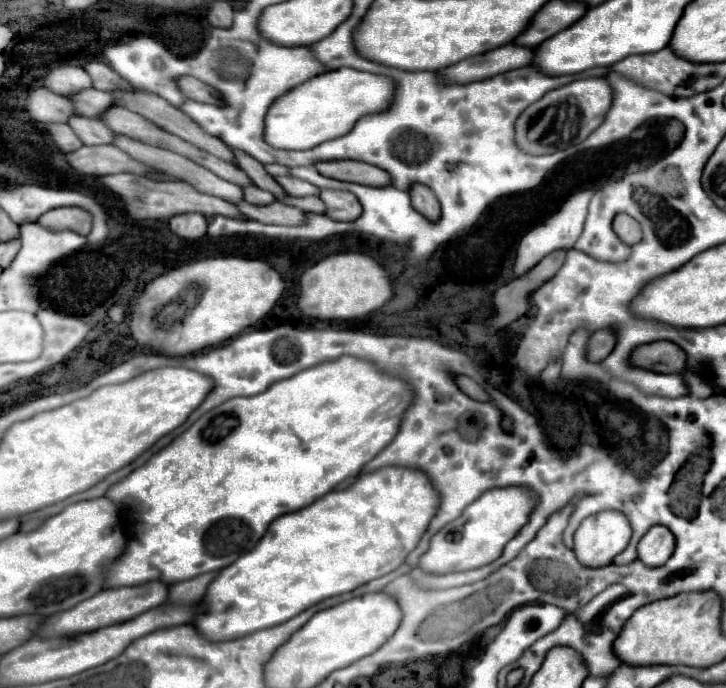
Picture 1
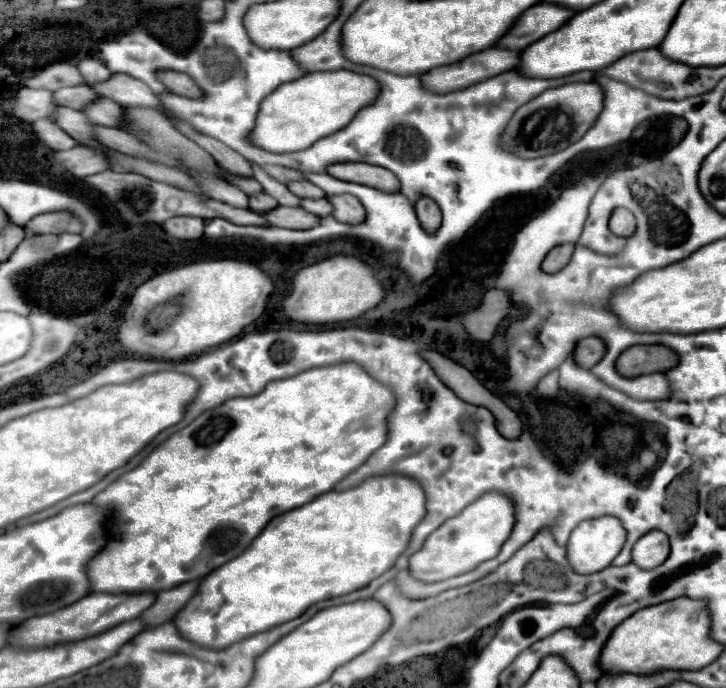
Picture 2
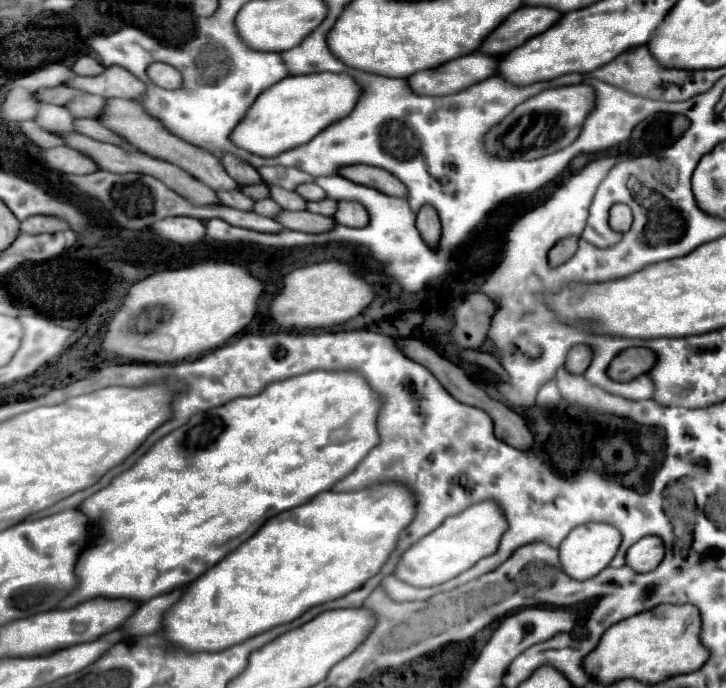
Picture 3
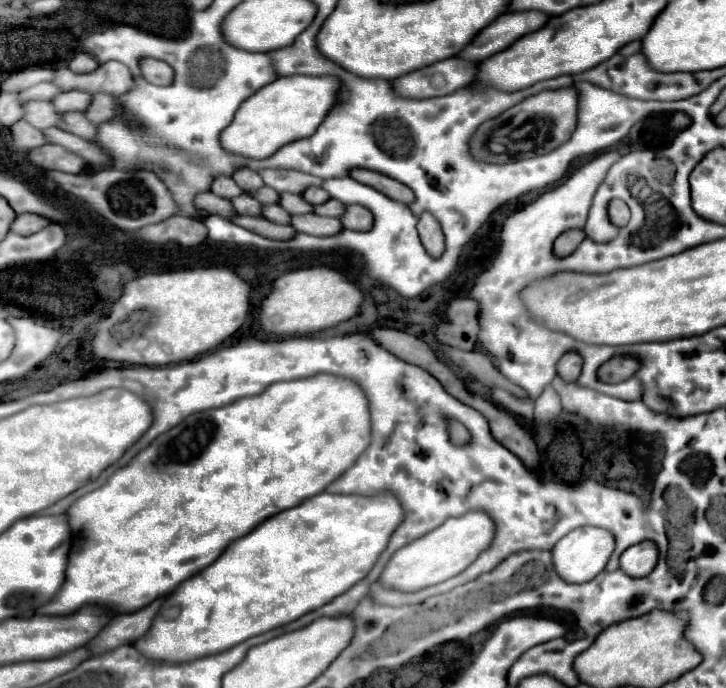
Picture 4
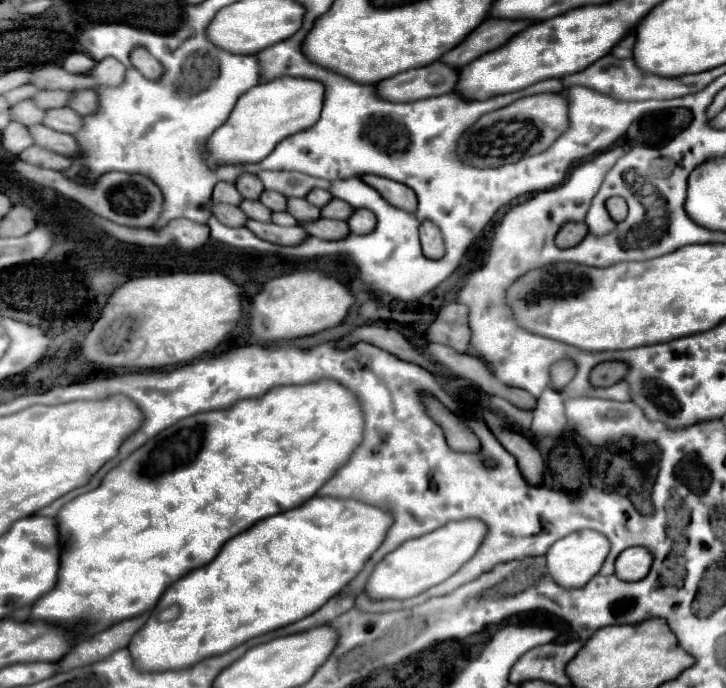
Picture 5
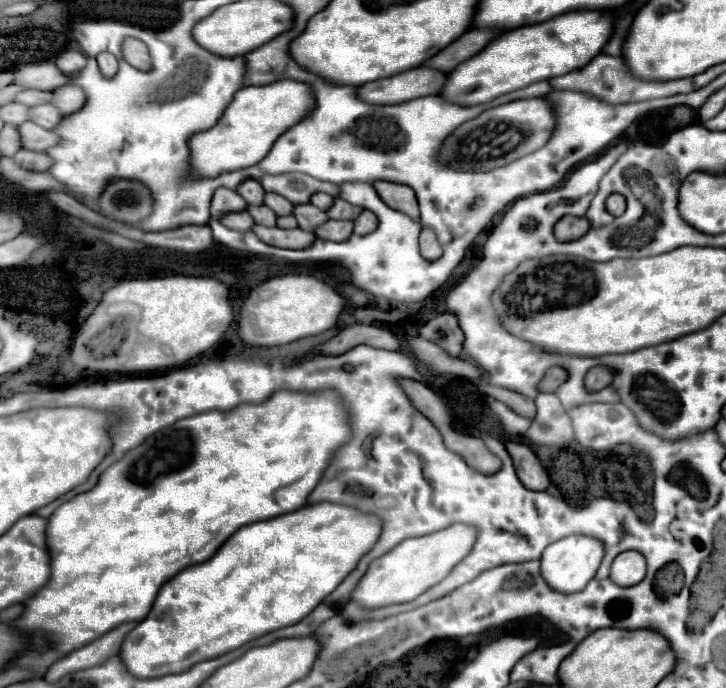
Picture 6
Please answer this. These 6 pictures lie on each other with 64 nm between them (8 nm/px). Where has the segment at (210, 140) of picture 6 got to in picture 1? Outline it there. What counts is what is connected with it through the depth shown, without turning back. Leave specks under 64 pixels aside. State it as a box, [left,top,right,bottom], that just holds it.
[266,68,396,148]

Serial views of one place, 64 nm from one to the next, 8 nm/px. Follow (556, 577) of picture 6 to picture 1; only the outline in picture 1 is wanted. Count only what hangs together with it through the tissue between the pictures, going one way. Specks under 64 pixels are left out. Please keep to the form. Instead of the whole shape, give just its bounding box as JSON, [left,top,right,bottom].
[574,510,632,566]

